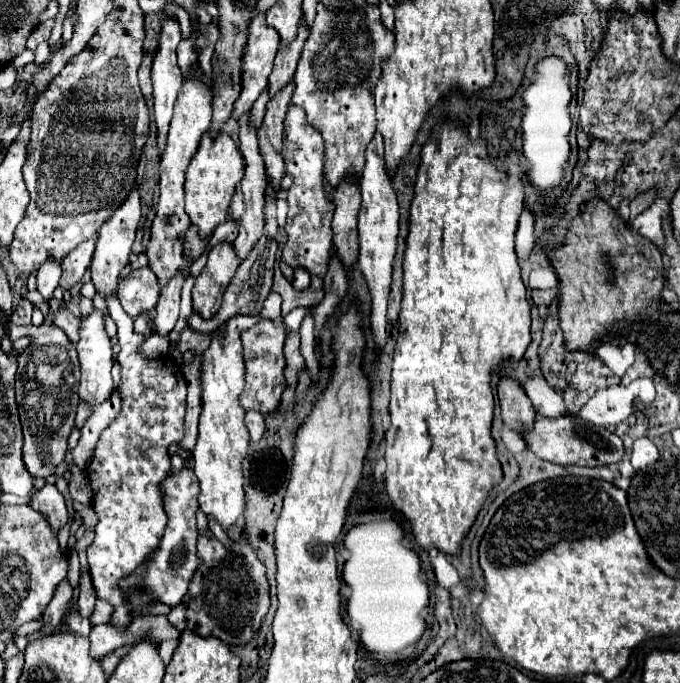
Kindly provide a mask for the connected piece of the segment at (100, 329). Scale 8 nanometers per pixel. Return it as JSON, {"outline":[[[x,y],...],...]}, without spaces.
{"outline":[[[93,310],[89,316],[83,316],[81,328],[79,328],[79,342],[77,342],[77,354],[81,362],[81,380],[79,380],[79,396],[87,400],[91,406],[101,404],[107,400],[113,392],[113,380],[111,380],[111,338],[105,330],[105,314],[101,310]]]}

